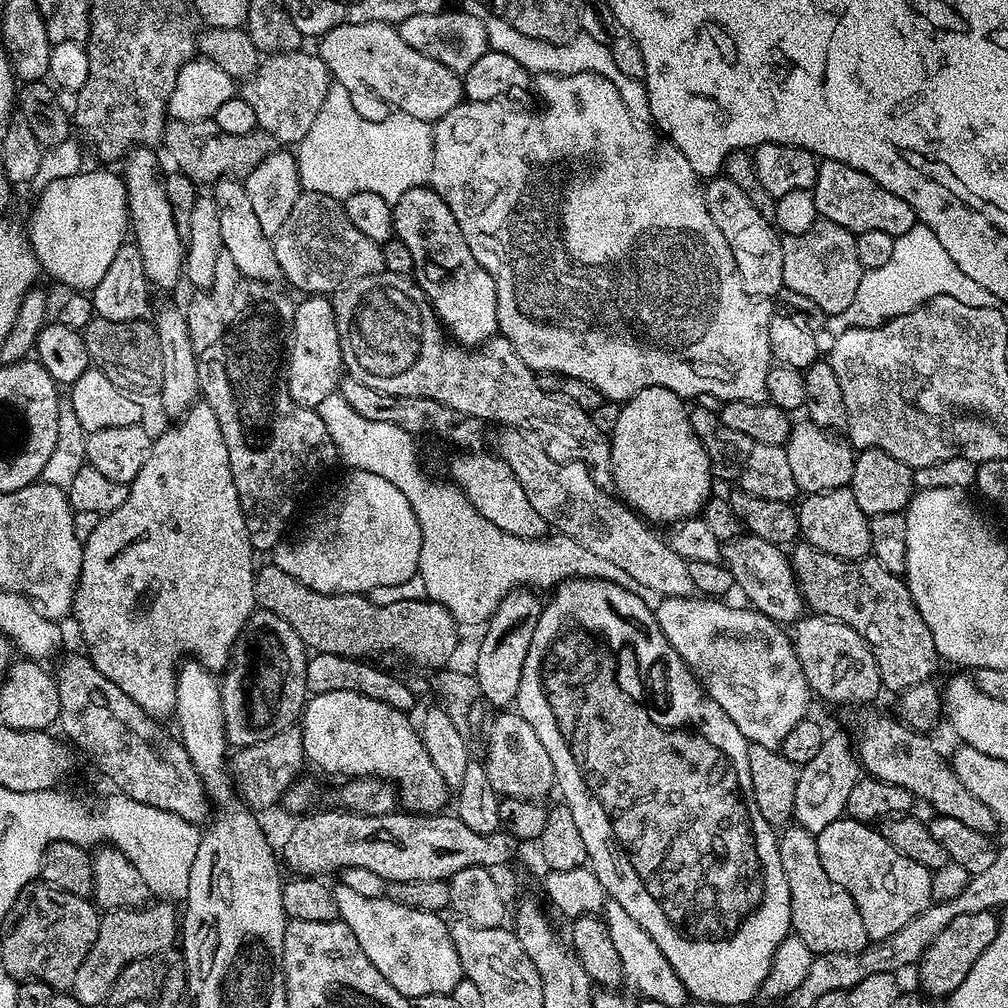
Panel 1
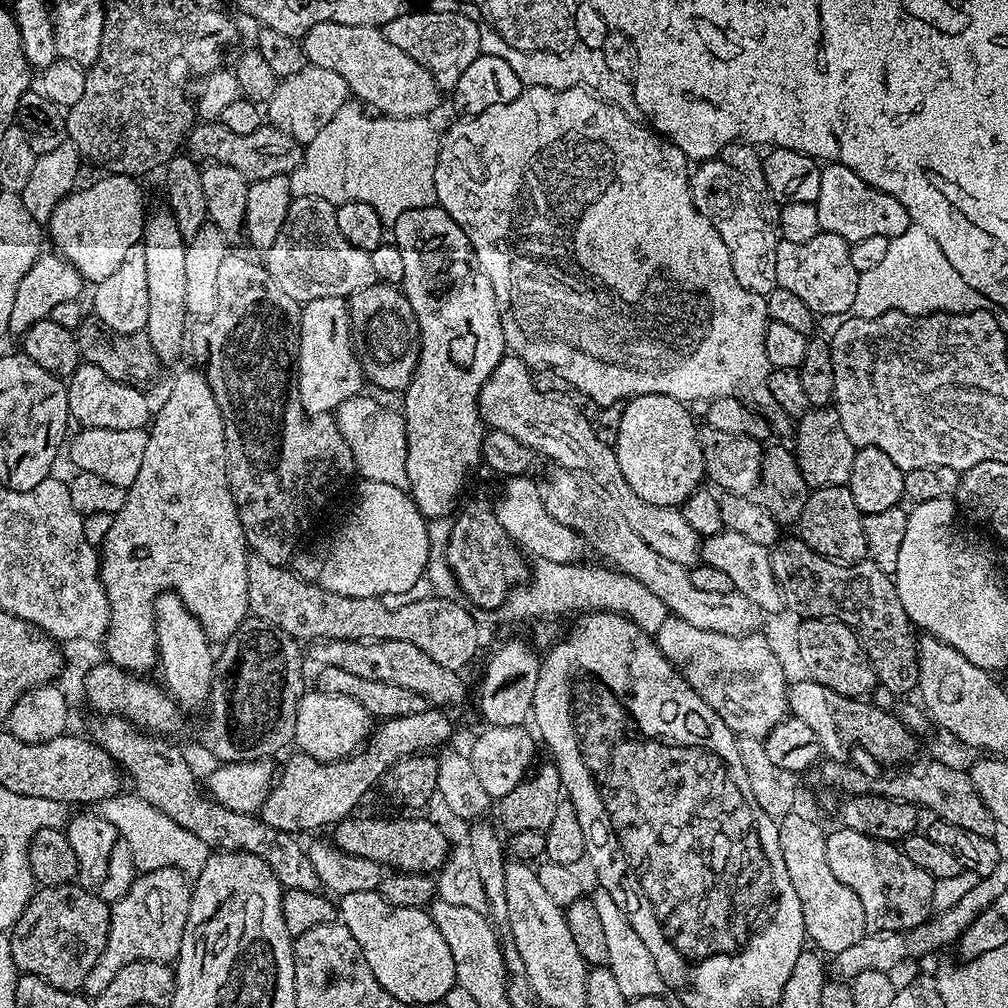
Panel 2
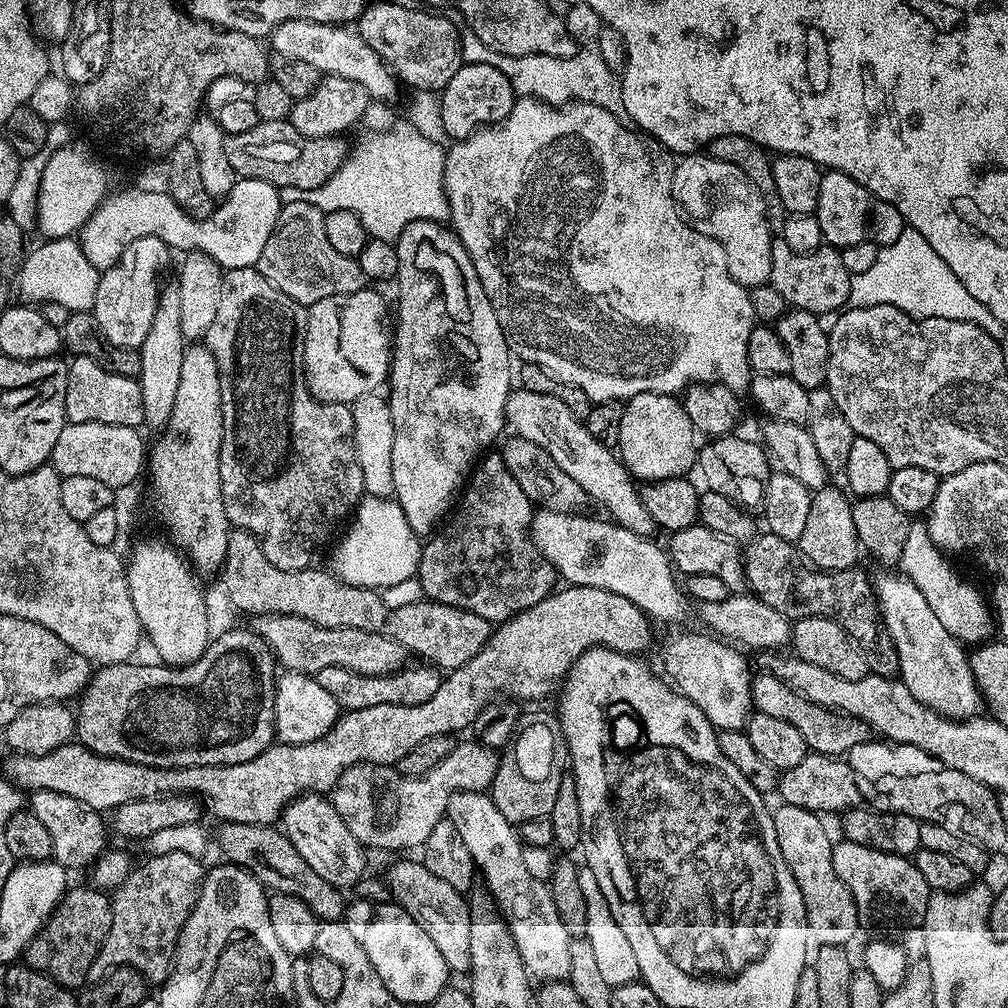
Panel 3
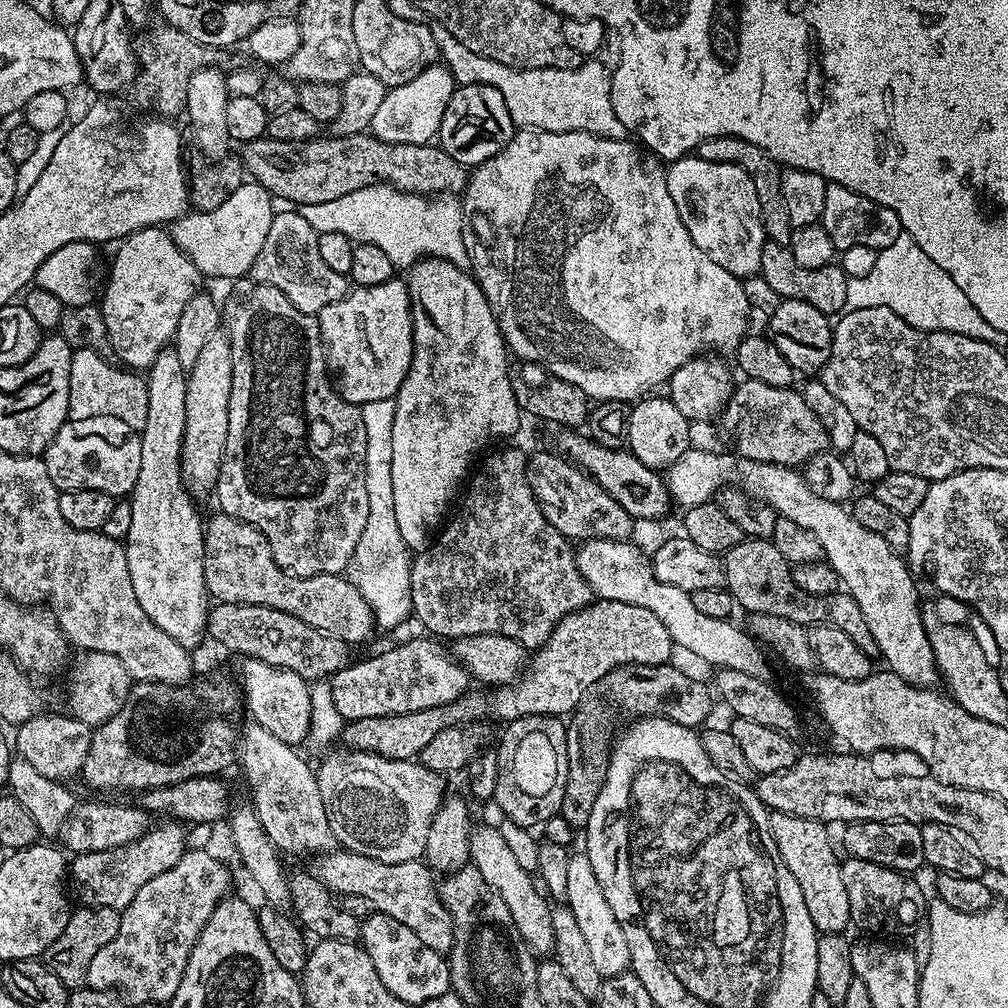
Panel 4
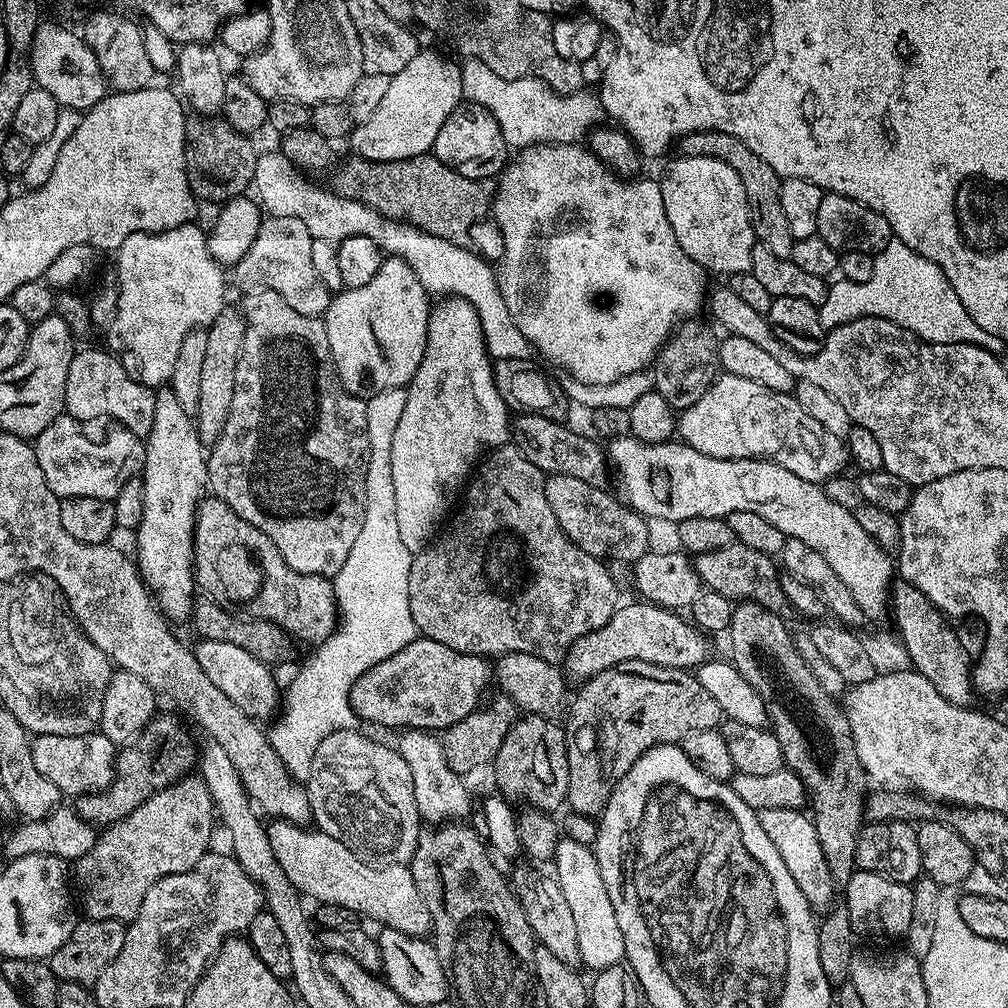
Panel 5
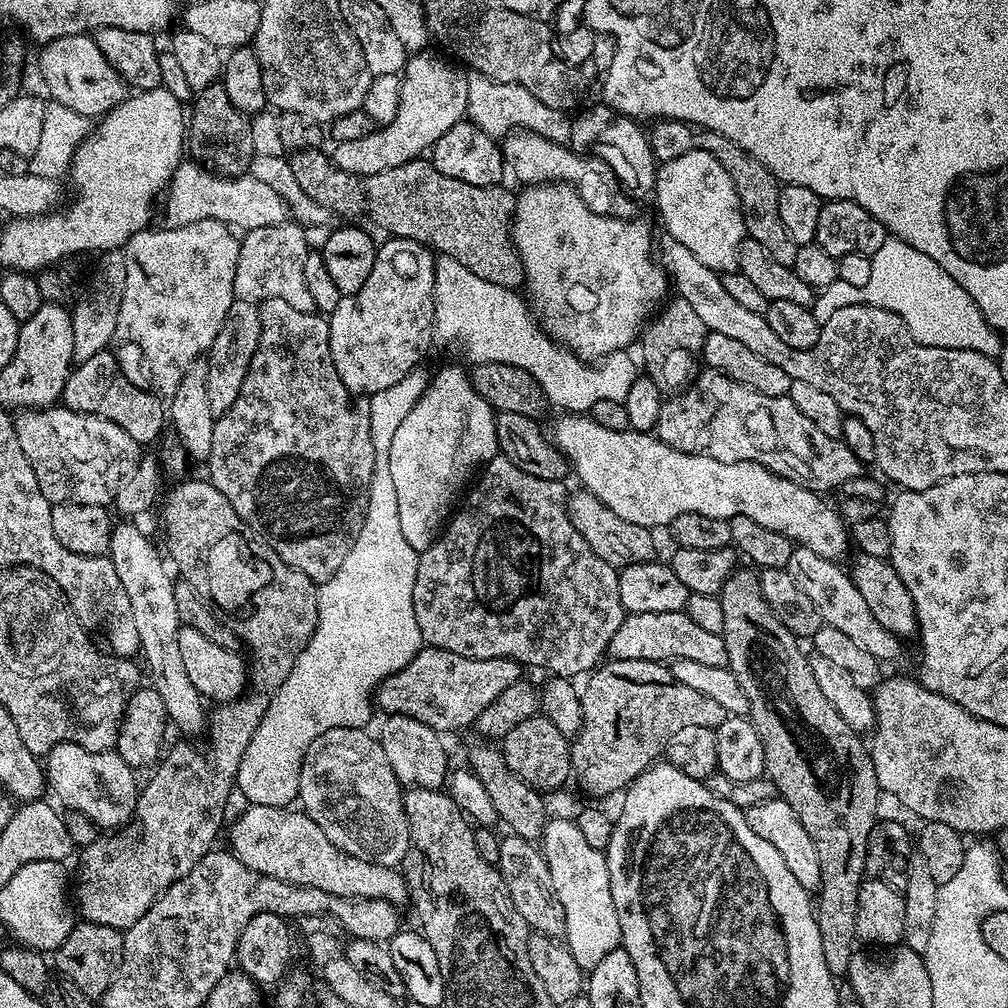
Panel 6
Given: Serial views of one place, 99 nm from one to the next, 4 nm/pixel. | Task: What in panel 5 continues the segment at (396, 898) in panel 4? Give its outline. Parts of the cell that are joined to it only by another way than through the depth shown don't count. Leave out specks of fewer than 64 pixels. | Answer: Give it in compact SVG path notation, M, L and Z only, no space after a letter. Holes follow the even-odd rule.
M273 819L267 825L270 847L278 864L282 866L290 882L305 897L313 896L320 904L333 904L354 911L360 918L373 916L384 928L393 928L402 934L427 937L432 931L430 910L426 910L426 902L422 902L422 894L418 894L418 886L414 886L414 874L408 864L367 864L360 860L338 838L330 838L330 834L317 830L312 826L292 824L288 820Z

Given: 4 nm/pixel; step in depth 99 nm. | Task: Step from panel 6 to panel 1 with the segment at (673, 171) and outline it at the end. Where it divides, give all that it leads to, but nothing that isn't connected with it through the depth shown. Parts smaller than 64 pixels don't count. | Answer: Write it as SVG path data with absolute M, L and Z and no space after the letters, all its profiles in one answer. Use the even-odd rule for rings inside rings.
M721 174L709 179L703 185L703 189L706 210L710 210L710 218L714 218L714 226L722 230L722 238L726 238L730 246L730 254L734 254L734 262L738 266L742 286L753 298L775 297L784 287L781 233L774 227L773 221L758 214L754 202L750 202L750 198L746 198L746 194L742 194L742 190L738 190L738 186L730 182L730 178Z

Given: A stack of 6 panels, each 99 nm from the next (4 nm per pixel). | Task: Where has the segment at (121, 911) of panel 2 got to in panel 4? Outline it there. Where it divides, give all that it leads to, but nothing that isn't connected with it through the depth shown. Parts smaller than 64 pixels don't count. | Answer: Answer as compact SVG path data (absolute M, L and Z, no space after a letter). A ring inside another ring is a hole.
M193 848L185 851L183 858L174 866L170 866L170 870L165 870L162 874L158 874L158 878L150 878L150 882L146 882L146 886L142 886L142 890L138 890L138 894L134 894L134 902L130 902L130 906L126 906L124 911L120 913L120 925L118 926L118 934L114 934L114 942L106 942L106 946L102 946L102 950L98 950L98 955L90 961L87 987L94 990L115 990L127 997L133 1005L148 1004L151 1000L156 1004L167 1005L172 1001L174 994L180 989L182 974L186 974L186 966L190 962L190 954L196 949L196 943L204 932L204 927L210 918L210 914L214 914L214 910L220 905L222 899L220 876L226 875L228 868L218 857L211 856L210 853L211 851L203 848Z

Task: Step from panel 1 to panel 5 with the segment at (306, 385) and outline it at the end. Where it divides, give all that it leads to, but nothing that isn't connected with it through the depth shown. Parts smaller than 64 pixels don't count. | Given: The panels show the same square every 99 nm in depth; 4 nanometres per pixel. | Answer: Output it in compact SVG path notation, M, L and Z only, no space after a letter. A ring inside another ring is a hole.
M388 256L378 274L366 286L344 288L333 295L322 319L330 338L330 354L340 381L351 396L367 398L382 390L403 388L412 381L426 350L426 334L430 315L430 294L418 282L418 274L401 256Z

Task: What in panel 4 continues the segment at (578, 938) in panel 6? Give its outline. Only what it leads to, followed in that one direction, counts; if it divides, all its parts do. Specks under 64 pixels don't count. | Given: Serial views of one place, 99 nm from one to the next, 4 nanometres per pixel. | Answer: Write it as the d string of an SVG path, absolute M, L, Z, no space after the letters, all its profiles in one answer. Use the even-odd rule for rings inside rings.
M570 855L566 888L566 907L574 914L578 927L582 930L594 967L598 969L601 978L617 976L629 971L632 967L630 942L626 942L626 934L622 934L622 926L618 926L618 918L614 918L614 910L610 910L610 902L606 902L606 894L602 894L602 886L598 883L598 877L594 875L594 866L590 866L587 855Z

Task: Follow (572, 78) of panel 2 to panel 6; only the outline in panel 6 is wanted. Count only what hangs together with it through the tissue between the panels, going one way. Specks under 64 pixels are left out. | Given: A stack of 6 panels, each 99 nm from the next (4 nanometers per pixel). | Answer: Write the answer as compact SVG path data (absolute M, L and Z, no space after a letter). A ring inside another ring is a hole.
M481 72L467 73L466 98L468 99L467 119L478 125L485 134L493 138L503 138L513 130L533 132L555 144L567 145L571 138L573 121L565 113L546 106L530 90L517 84L503 84Z

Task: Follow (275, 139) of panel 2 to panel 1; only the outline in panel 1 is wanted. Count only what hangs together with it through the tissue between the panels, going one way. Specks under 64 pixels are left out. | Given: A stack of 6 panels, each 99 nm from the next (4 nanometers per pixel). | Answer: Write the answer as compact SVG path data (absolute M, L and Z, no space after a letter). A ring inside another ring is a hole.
M169 119L164 126L163 148L163 155L166 160L168 155L175 171L208 186L225 178L247 178L273 152L274 141L271 134L259 130L250 134L226 134L215 119L194 122Z

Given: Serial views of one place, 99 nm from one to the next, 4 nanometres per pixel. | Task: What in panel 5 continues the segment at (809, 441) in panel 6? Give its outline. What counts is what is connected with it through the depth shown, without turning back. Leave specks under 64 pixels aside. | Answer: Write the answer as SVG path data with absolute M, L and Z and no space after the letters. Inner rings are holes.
M727 374L717 375L711 386L690 407L679 413L678 436L683 443L689 444L694 450L698 450L698 454L706 454L710 458L722 458L723 460L769 460L778 466L782 466L782 470L790 470L790 474L798 474L798 478L806 478L806 482L811 484L823 485L825 482L839 477L843 473L840 471L846 466L849 467L850 464L845 437L830 434L830 430L825 430L820 423L814 422L814 418L810 418L810 414L806 414L806 410L802 410L802 406L798 406L792 392L775 392L766 386L761 386L758 382L750 382L750 378L738 378Z

